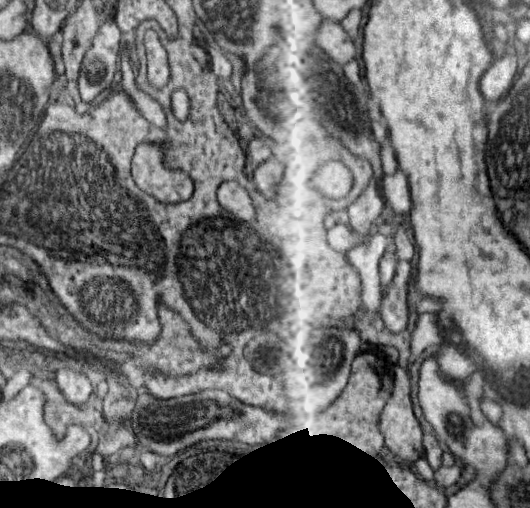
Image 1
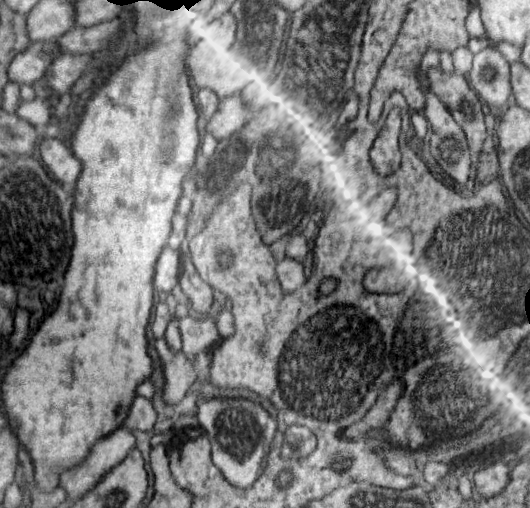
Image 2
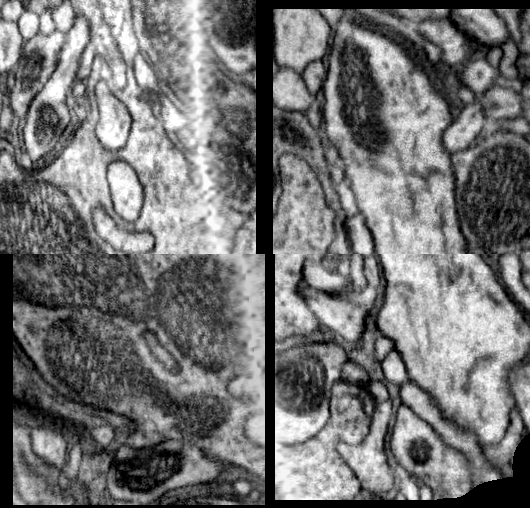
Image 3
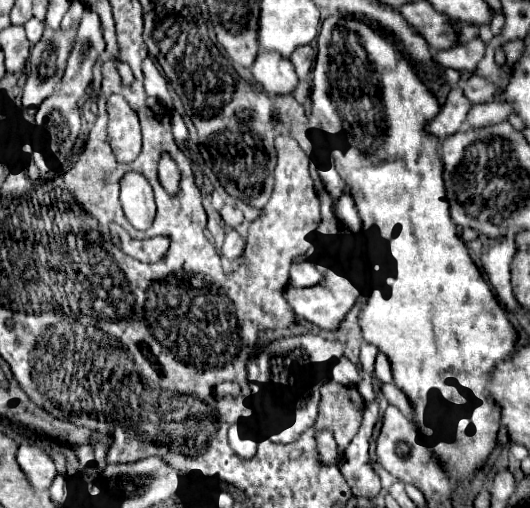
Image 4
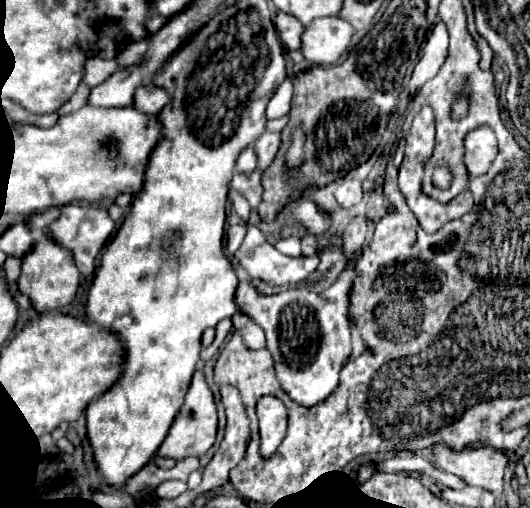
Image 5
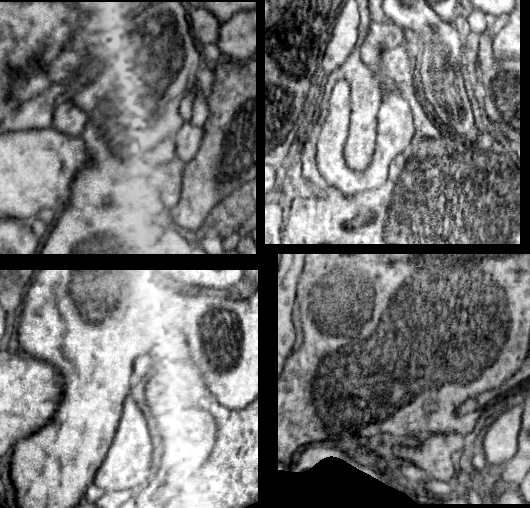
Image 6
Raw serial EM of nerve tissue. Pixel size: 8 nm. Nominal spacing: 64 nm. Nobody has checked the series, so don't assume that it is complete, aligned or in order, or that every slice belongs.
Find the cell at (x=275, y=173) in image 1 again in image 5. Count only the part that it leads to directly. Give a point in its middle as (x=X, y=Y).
(x=308, y=333)

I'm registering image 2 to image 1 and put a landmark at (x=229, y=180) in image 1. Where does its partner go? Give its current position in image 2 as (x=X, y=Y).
(x=329, y=270)

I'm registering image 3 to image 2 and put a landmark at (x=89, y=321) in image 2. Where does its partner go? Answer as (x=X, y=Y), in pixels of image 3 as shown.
(x=446, y=273)

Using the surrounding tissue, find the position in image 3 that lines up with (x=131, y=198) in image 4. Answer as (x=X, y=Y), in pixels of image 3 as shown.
(x=121, y=190)

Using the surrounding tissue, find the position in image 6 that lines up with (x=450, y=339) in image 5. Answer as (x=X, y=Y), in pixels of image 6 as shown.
(x=393, y=324)

